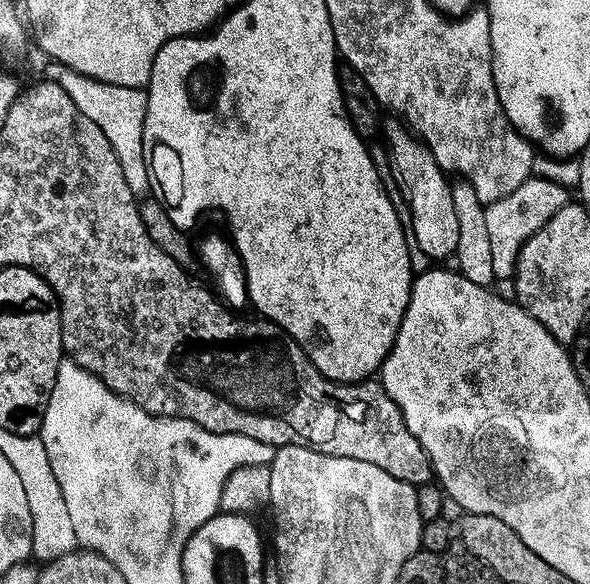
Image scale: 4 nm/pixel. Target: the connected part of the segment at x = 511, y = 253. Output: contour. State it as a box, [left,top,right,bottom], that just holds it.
[485,176,569,281]

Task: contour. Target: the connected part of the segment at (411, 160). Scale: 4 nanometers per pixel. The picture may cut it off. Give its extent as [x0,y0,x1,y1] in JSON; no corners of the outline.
[388,122,458,262]

